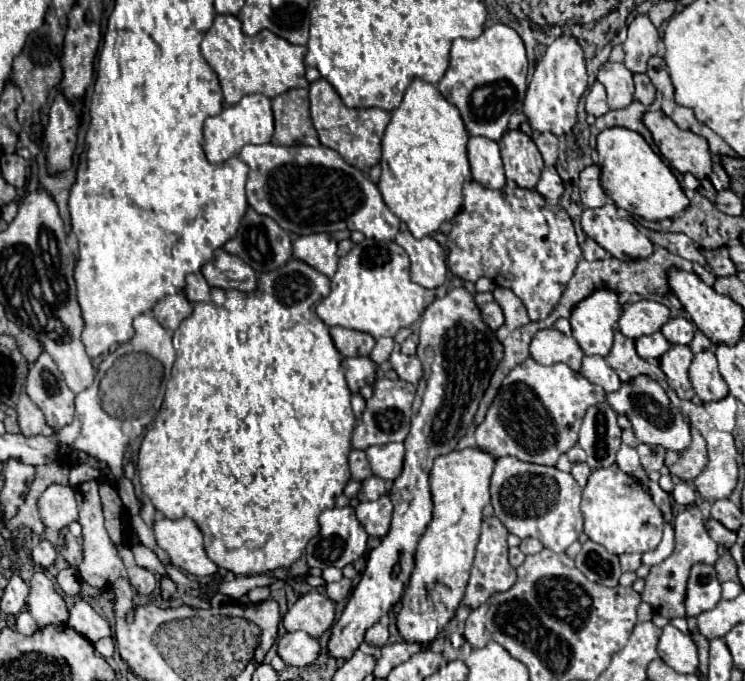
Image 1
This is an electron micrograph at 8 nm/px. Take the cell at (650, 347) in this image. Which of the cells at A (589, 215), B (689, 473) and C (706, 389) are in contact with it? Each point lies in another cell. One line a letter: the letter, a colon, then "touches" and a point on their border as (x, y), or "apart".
A: apart
B: apart
C: apart

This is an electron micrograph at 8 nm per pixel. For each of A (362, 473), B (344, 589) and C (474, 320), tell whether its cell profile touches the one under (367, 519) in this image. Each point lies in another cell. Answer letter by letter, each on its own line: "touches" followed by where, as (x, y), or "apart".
A: apart
B: apart
C: touches (390, 517)

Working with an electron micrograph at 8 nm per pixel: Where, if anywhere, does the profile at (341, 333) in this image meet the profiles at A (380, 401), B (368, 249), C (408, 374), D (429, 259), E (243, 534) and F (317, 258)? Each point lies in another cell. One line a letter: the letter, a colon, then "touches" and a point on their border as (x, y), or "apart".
A: apart
B: touches (354, 329)
C: apart
D: apart
E: touches (334, 343)
F: apart

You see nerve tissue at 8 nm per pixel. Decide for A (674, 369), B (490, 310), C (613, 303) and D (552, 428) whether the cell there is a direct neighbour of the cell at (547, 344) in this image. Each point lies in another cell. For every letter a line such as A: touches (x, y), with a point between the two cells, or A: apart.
A: apart
B: apart
C: touches (577, 344)
D: touches (554, 363)

